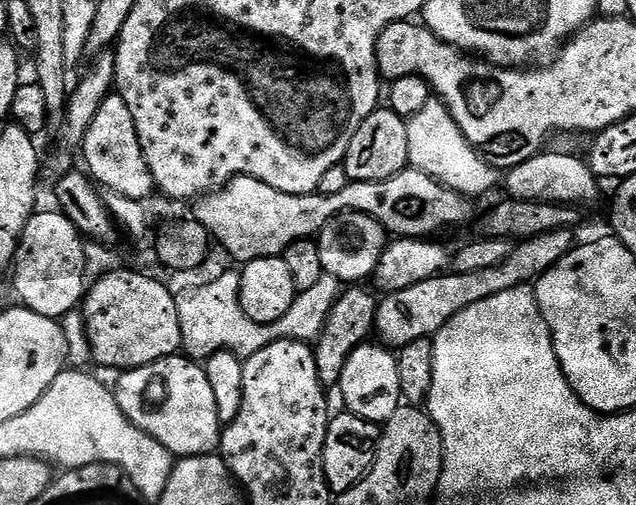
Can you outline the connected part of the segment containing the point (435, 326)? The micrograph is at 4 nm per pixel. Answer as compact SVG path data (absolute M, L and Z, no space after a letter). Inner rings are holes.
M572 230L543 233L534 239L518 242L509 256L491 269L479 269L479 273L450 270L427 281L419 281L419 285L411 285L411 289L388 292L377 305L376 338L390 349L406 347L411 345L411 341L432 339L447 321L451 321L451 317L463 313L463 309L476 305L478 301L487 301L487 297L516 292L524 288L521 287L524 283L532 284L540 279L544 271L554 267L573 250L573 234Z

